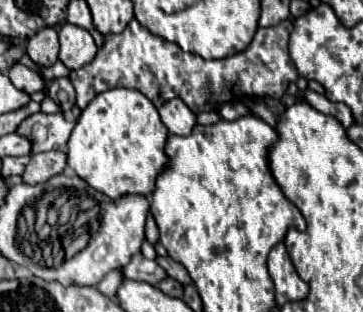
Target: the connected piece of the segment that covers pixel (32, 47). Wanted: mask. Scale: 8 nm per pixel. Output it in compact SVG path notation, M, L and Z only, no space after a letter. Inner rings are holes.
M40 28L26 46L26 52L34 64L52 66L58 60L58 32L56 28Z

